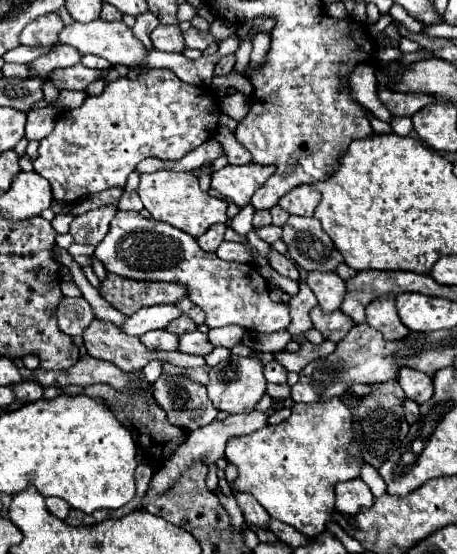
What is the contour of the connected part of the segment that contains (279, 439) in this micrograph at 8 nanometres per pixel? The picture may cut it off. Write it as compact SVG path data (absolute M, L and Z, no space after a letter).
M340 398L314 402L314 404L302 404L302 402L294 404L292 416L282 424L264 426L252 434L228 440L224 458L238 468L238 476L232 482L232 488L236 488L236 492L252 494L264 506L270 518L294 526L308 538L316 538L318 534L322 534L328 520L332 518L334 486L338 482L358 478L360 466L364 462L360 450L352 440L350 410Z

